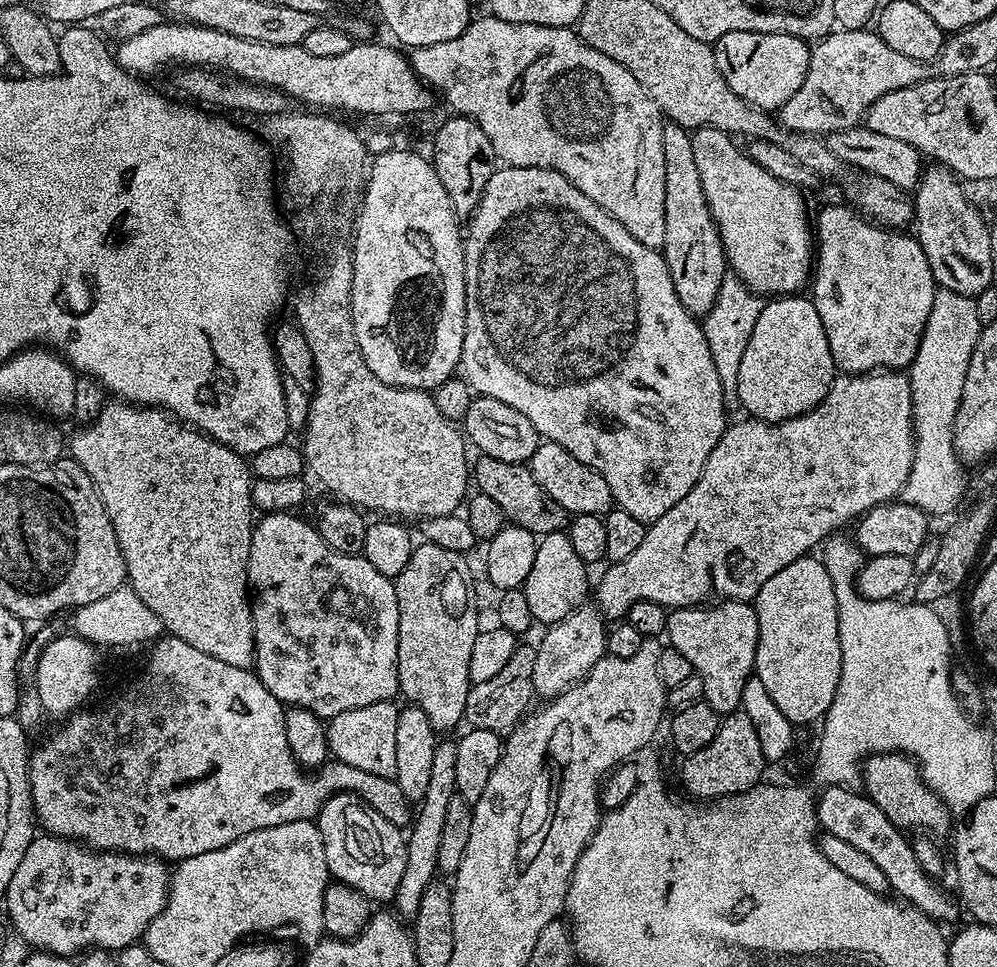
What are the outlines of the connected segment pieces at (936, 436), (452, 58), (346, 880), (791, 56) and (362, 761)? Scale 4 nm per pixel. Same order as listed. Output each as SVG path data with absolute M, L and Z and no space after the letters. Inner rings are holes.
M940 288L934 294L934 306L930 306L930 318L920 339L918 354L907 373L912 391L916 449L910 478L906 478L904 483L902 500L905 504L918 506L932 518L944 516L947 512L955 513L961 507L960 499L964 496L965 469L956 455L952 427L962 398L962 386L966 382L966 370L970 366L981 327L973 297Z
M485 14L481 20L473 19L466 26L466 30L462 34L458 34L458 38L450 38L450 42L438 42L435 46L411 49L410 63L412 69L416 71L416 75L439 93L443 103L445 100L452 107L453 113L469 116L471 120L478 122L478 126L482 126L486 138L490 138L490 146L494 146L497 157L505 165L513 168L554 169L570 181L575 188L582 190L582 194L586 194L586 198L598 202L598 206L602 206L602 210L606 210L614 218L618 218L618 222L622 222L622 226L626 226L626 230L630 230L630 234L634 234L634 238L638 238L638 242L642 242L642 246L650 246L657 250L663 249L666 238L666 157L662 155L662 134L665 121L662 119L660 107L653 102L650 94L646 94L646 90L642 90L642 86L638 86L638 78L634 78L634 74L630 74L630 70L626 70L626 66L622 66L618 62L614 62L614 58L606 58L606 54L594 50L594 46L587 44L580 36L579 31L572 28L506 22L494 15Z
M339 792L322 806L318 827L326 850L328 874L333 881L354 886L373 902L395 901L398 882L406 871L406 846L408 841L401 829L395 828L378 810L371 808L348 792Z
M731 32L722 34L714 45L718 70L726 78L726 86L738 94L747 104L775 113L790 98L794 98L798 86L806 78L808 63L812 57L809 45L790 34L769 32Z
M383 700L374 702L374 706L358 706L358 710L346 710L342 714L332 717L327 721L328 750L335 759L346 762L346 766L358 766L358 770L370 770L370 774L382 774L395 777L396 753L394 738L398 731L398 714L400 708L393 701Z

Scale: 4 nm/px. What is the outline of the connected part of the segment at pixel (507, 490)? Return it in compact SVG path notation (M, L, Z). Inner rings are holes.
M481 455L479 459L480 461L477 464L475 461L474 464L475 487L502 509L508 524L517 524L520 528L530 530L538 538L554 536L567 529L570 513L562 506L558 506L558 502L554 502L554 498L550 498L550 494L546 494L542 486L538 486L538 481L527 464L502 462L502 458L490 458L486 455Z

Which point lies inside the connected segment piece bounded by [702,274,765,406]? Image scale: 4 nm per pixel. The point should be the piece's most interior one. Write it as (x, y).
(728, 325)

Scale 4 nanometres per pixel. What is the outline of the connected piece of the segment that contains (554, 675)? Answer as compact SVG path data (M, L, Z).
M583 604L562 622L551 625L537 643L532 688L537 697L552 699L579 683L607 651L607 627L598 608Z

